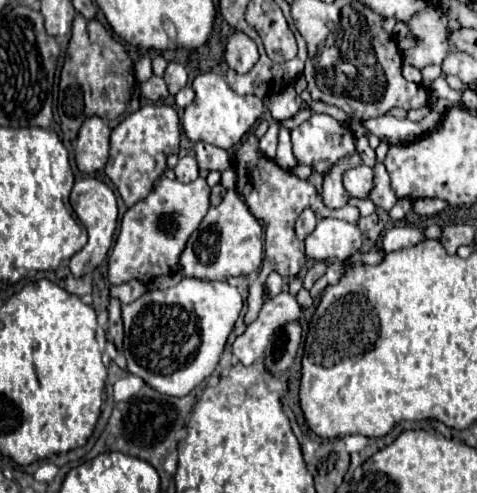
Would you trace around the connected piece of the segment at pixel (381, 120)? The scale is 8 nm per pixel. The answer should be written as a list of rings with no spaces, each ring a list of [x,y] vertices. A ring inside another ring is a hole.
[[[429,112],[421,122],[411,122],[409,118],[395,118],[391,114],[383,114],[379,118],[363,120],[361,124],[375,136],[379,136],[389,146],[393,144],[409,144],[411,140],[417,140],[419,136],[425,136],[433,128],[437,128],[441,122],[441,114]]]

